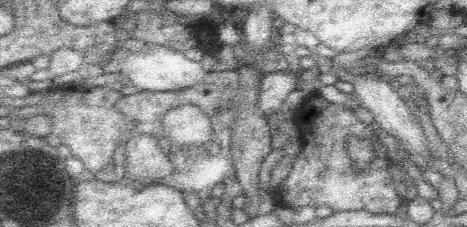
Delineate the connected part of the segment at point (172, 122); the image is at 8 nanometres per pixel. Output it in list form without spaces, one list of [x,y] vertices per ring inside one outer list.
[[[184,105],[163,116],[166,136],[177,145],[193,145],[208,141],[212,123],[198,106]]]

